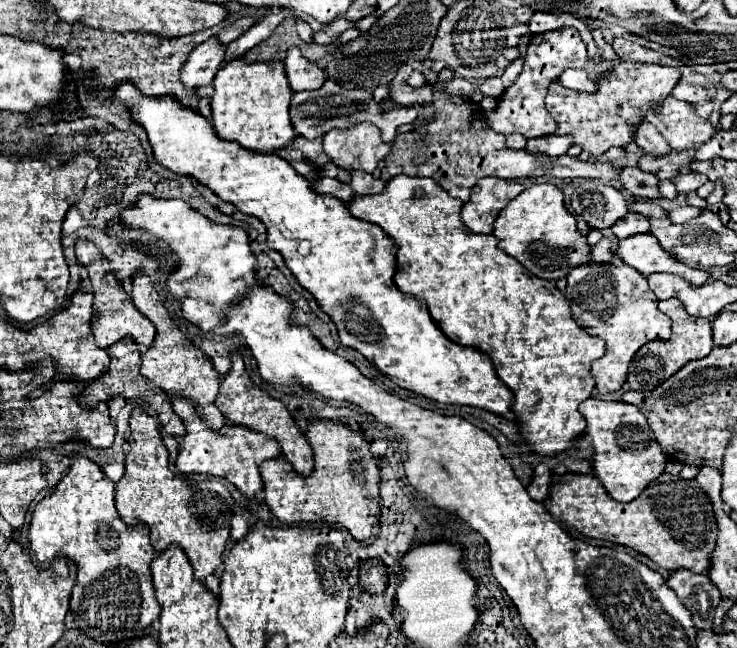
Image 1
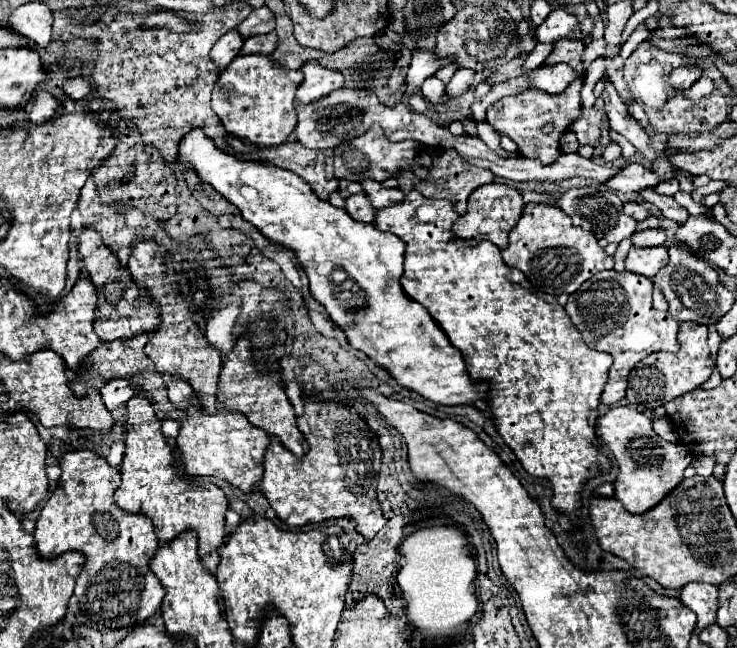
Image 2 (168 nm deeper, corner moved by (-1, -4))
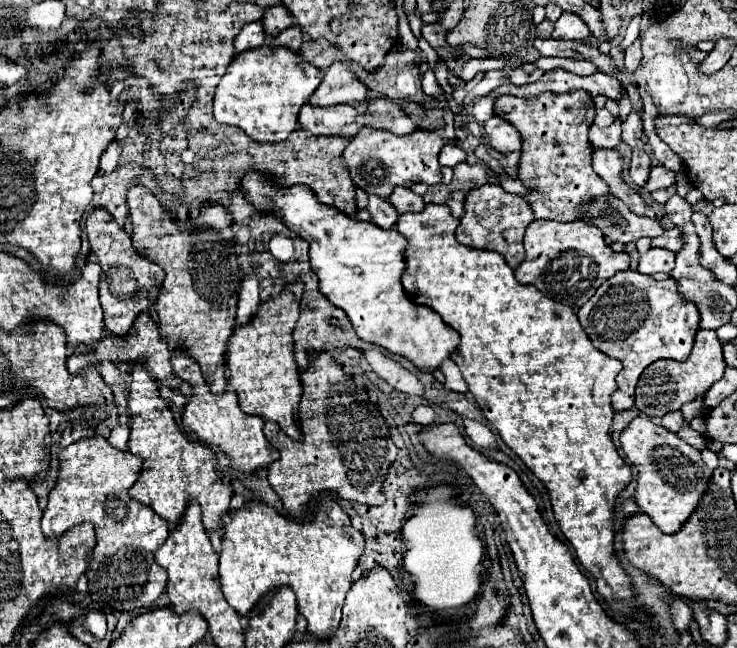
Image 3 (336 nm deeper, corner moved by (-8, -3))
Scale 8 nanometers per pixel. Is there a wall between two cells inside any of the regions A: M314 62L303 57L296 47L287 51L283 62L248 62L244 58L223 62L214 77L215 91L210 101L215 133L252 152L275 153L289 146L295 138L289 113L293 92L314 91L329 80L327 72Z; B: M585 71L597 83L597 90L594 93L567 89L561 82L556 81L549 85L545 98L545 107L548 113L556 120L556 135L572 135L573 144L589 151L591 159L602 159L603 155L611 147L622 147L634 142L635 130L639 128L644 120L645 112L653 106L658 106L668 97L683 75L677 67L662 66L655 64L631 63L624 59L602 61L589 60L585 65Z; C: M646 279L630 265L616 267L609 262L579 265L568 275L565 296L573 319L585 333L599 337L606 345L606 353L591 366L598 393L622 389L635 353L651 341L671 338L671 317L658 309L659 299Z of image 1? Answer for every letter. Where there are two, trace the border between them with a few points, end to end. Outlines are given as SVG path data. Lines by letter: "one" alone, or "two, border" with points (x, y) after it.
A: two, border (283, 61), (287, 77), (292, 92)
B: one
C: one

